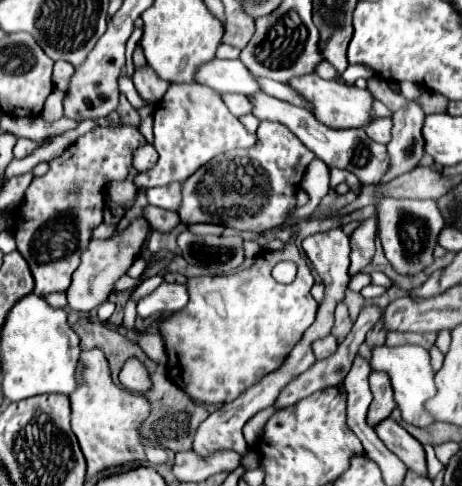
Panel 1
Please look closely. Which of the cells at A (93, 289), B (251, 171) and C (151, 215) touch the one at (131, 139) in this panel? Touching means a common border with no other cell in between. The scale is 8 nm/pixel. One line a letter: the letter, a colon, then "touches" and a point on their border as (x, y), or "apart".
A: touches (77, 266)
B: apart
C: apart

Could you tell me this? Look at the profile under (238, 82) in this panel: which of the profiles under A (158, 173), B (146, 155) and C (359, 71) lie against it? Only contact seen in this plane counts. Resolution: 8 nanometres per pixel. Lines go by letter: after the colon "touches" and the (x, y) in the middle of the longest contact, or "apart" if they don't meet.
A: touches (210, 87)
B: apart
C: apart

